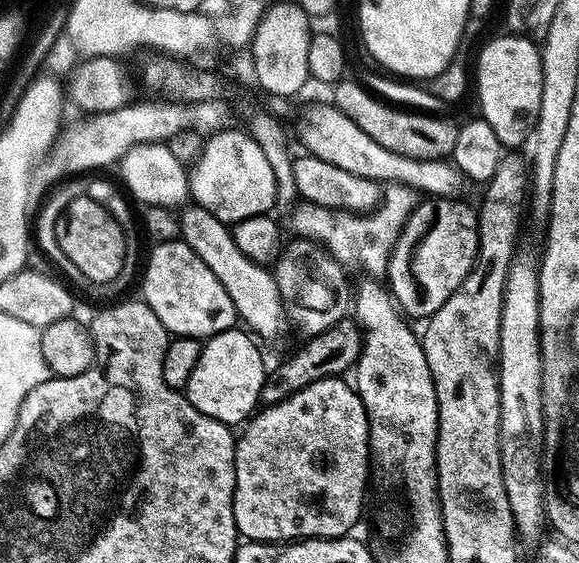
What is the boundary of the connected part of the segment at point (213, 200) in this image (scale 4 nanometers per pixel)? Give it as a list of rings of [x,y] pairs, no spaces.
[[[228,132],[223,136],[209,137],[205,141],[203,155],[198,159],[196,165],[191,167],[192,182],[190,181],[190,194],[195,205],[202,209],[208,209],[218,220],[235,224],[242,220],[250,220],[259,214],[268,214],[277,209],[276,204],[276,181],[274,171],[266,160],[251,133],[236,134]]]

